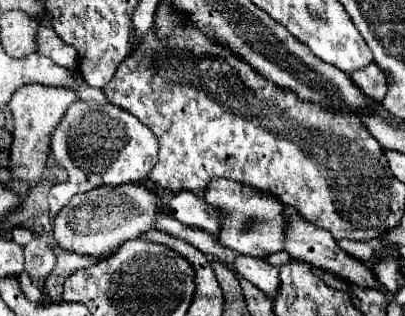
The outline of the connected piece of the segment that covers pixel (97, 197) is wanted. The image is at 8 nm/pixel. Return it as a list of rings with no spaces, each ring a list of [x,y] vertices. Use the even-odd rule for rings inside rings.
[[[115,185],[115,187],[97,187],[87,193],[75,195],[67,207],[63,207],[53,219],[53,233],[55,241],[69,251],[81,255],[95,255],[95,257],[109,257],[113,255],[125,241],[137,239],[143,231],[153,229],[155,217],[163,211],[157,203],[161,201],[159,191],[141,187],[141,185]],[[85,205],[97,207],[97,233],[77,233],[69,223],[69,213],[75,209],[83,209]]]

